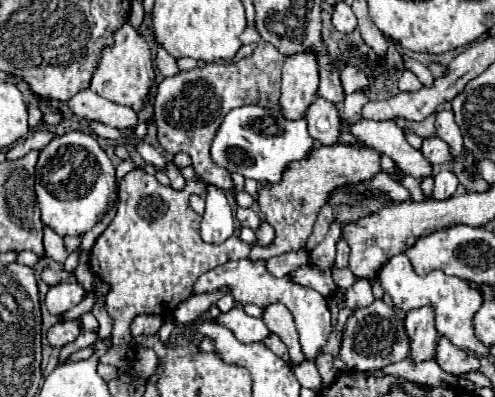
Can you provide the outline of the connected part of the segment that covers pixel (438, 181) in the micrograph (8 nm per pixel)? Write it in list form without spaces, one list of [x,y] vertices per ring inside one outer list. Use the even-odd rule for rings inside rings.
[[[442,169],[440,173],[434,175],[434,193],[432,193],[432,197],[434,199],[448,199],[448,197],[454,195],[456,187],[458,187],[458,177],[452,171]]]

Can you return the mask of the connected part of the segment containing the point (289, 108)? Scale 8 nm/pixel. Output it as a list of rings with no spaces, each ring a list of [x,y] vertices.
[[[298,53],[282,65],[282,95],[280,113],[286,119],[302,119],[306,109],[316,99],[318,65],[314,53]]]

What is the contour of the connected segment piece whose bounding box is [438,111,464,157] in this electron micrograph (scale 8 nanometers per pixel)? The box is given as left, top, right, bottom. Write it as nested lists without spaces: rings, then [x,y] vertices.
[[[438,111],[438,115],[442,115],[442,141],[446,141],[450,145],[452,157],[460,157],[464,153],[462,135],[460,135],[458,125],[454,123],[452,111]]]

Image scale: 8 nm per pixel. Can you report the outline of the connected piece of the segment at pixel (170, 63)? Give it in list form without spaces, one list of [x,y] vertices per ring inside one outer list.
[[[158,45],[156,65],[158,65],[160,73],[162,73],[162,75],[166,75],[166,77],[170,77],[170,75],[176,75],[176,73],[180,73],[180,69],[178,69],[178,65],[176,65],[176,59],[174,59],[172,55],[168,55],[168,53],[166,53],[164,49],[162,49],[162,45]]]

